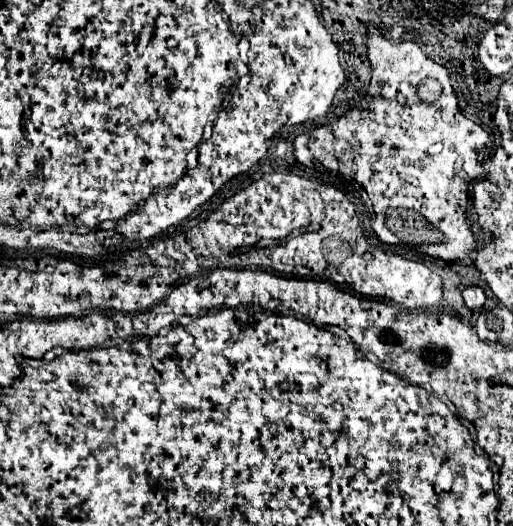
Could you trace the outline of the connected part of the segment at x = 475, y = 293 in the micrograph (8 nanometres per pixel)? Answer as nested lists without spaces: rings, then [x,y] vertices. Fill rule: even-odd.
[[[468,287],[468,289],[464,289],[462,297],[464,297],[466,307],[470,307],[470,309],[480,309],[484,305],[484,299],[486,299],[484,291],[480,287]]]

